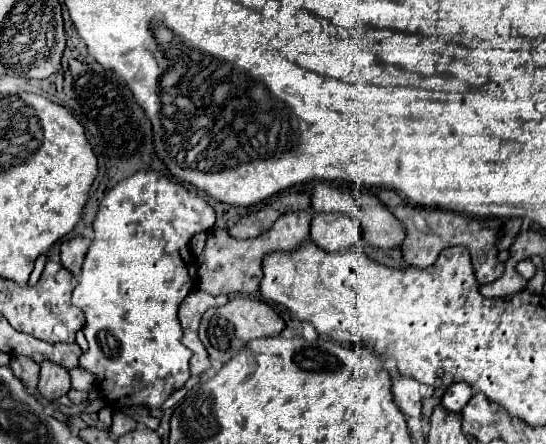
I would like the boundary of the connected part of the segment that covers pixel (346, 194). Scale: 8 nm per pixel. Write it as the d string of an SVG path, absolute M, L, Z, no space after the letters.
M315 182L311 190L311 208L315 212L347 212L351 218L355 218L361 224L363 240L373 248L387 250L387 248L401 248L403 244L403 238L405 238L403 224L379 202L375 194L369 194L369 192L357 194L351 190L343 190L339 186L331 186L329 182Z

